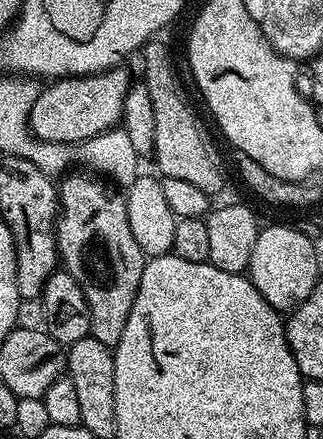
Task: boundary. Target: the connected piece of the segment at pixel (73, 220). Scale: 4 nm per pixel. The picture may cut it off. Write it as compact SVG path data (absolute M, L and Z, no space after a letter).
M65 174L58 183L56 248L60 251L59 262L84 290L90 309L91 335L102 341L102 345L115 349L126 330L136 290L142 281L146 256L138 249L134 233L130 233L123 194L107 191L99 183L101 180L91 174L72 174Z

